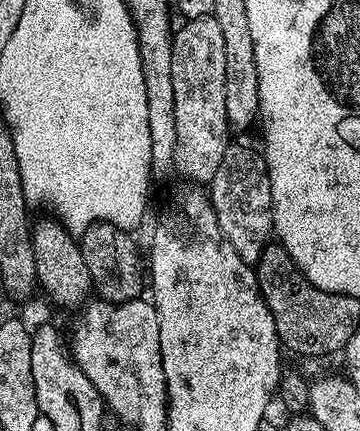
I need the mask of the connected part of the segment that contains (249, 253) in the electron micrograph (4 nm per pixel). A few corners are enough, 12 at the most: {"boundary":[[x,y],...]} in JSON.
{"boundary":[[229,144],[210,182],[218,227],[247,265],[274,237],[263,152]]}

